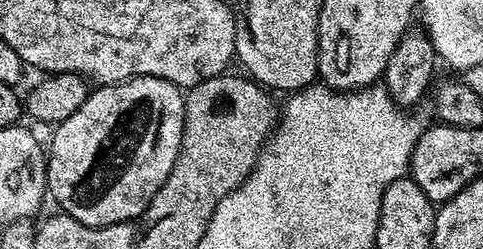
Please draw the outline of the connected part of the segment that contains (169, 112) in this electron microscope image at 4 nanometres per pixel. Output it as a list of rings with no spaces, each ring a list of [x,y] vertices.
[[[136,76],[134,80],[124,80],[121,84],[102,84],[94,87],[90,91],[89,97],[83,102],[83,106],[79,106],[79,110],[75,110],[75,114],[71,114],[71,118],[67,118],[63,123],[52,129],[53,141],[47,144],[47,163],[45,166],[45,183],[48,195],[52,199],[53,196],[57,199],[56,207],[60,211],[71,214],[71,218],[79,218],[79,222],[83,222],[87,226],[127,224],[144,217],[151,198],[155,198],[155,194],[163,186],[163,182],[167,182],[167,174],[171,174],[171,170],[175,166],[177,155],[181,149],[184,121],[185,98],[182,89],[163,78]]]

